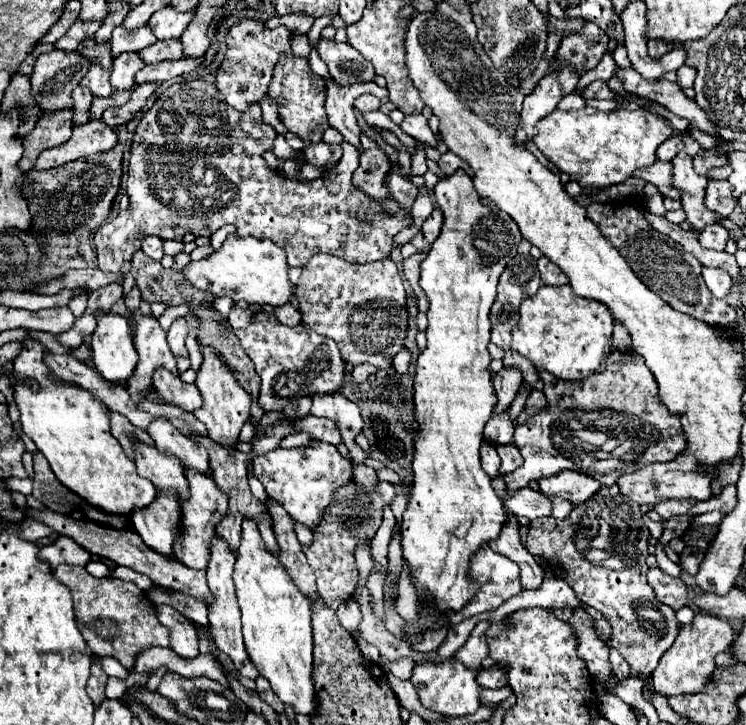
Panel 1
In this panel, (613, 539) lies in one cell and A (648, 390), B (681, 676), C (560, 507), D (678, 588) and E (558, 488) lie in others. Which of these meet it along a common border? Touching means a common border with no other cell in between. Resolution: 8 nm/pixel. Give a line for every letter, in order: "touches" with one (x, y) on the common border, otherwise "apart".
A: touches (609, 485)
B: touches (665, 652)
C: touches (565, 518)
D: touches (655, 593)
E: touches (590, 497)

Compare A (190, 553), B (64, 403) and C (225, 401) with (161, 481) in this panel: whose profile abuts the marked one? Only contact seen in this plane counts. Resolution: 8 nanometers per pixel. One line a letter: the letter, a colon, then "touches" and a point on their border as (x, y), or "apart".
A: touches (186, 484)
B: touches (142, 475)
C: apart

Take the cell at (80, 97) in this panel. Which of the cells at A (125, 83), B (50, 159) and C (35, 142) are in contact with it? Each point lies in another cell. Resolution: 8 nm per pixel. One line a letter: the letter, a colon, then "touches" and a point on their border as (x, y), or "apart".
A: apart
B: touches (82, 123)
C: touches (72, 117)

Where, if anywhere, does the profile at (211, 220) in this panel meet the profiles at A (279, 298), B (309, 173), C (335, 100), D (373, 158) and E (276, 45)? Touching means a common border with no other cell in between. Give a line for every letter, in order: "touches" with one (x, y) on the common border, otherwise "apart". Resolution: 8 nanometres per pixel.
A: touches (268, 240)
B: touches (308, 180)
C: touches (352, 146)
D: touches (360, 189)
E: touches (222, 95)

